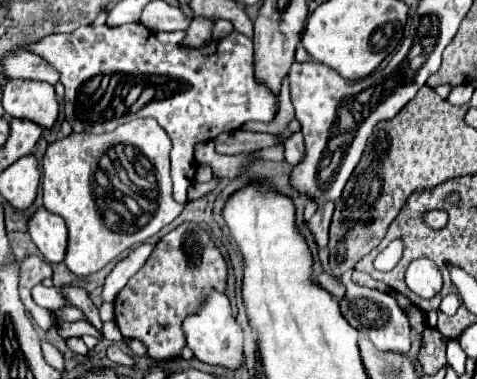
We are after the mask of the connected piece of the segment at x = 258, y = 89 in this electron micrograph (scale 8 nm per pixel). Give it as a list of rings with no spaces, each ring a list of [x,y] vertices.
[[[141,23],[127,25],[85,25],[73,33],[47,35],[35,43],[25,43],[21,49],[41,55],[51,67],[61,73],[61,83],[65,85],[65,99],[73,105],[67,107],[67,121],[73,131],[105,133],[113,131],[117,125],[127,123],[135,117],[155,117],[159,125],[171,137],[171,179],[173,179],[173,199],[177,203],[187,201],[187,189],[193,183],[197,169],[193,147],[199,141],[215,139],[223,131],[235,131],[247,121],[271,123],[277,117],[279,97],[265,87],[265,83],[255,77],[255,55],[253,41],[237,31],[221,41],[211,41],[199,49],[185,49],[177,45],[163,45],[149,33]]]

